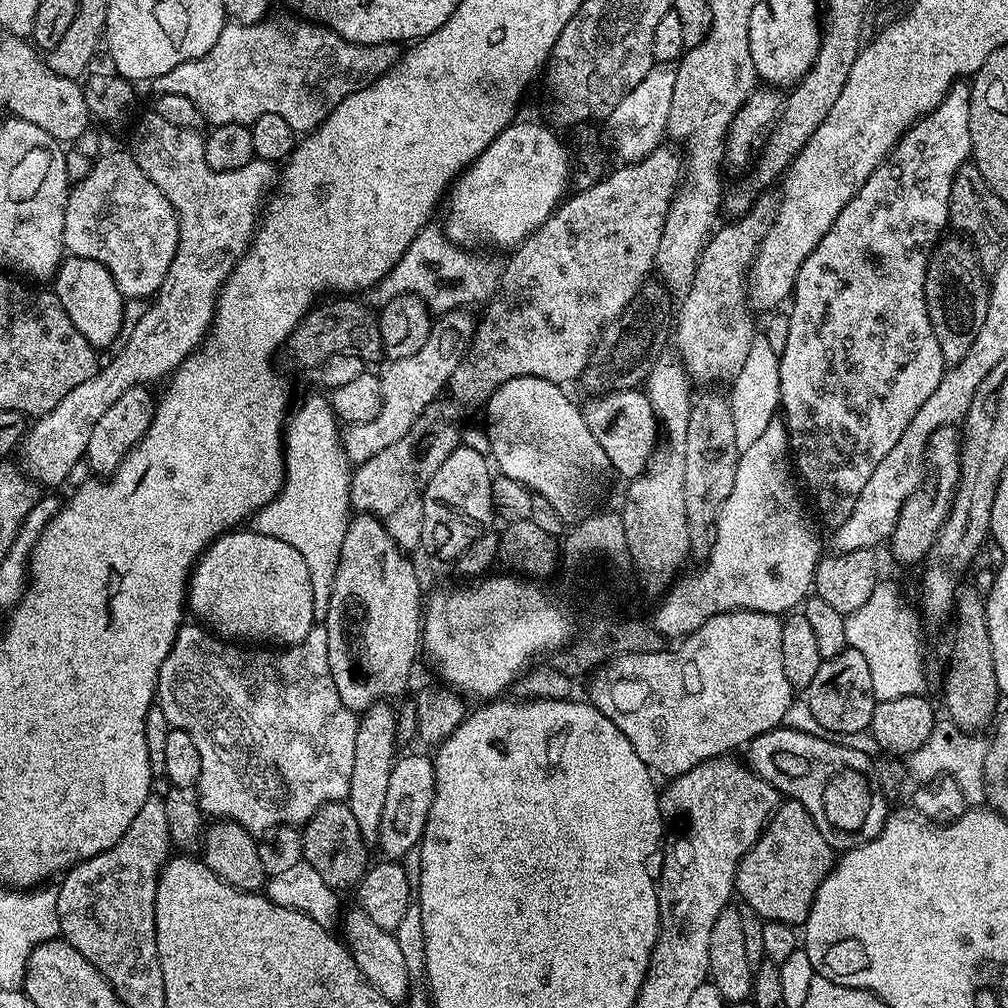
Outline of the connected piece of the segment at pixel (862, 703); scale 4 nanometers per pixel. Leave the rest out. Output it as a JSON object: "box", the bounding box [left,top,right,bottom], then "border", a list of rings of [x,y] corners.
{"box":[806,648,877,734],"border":[[[847,648],[838,658],[821,660],[814,682],[806,690],[806,701],[811,713],[830,732],[851,734],[870,729],[870,718],[877,704],[874,682],[870,678],[870,665],[858,650]]]}

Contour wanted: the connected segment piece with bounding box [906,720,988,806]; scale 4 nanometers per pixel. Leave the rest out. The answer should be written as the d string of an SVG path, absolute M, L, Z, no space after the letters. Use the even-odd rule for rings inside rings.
M939 721L930 738L906 758L909 775L924 784L941 776L950 776L961 786L969 805L981 805L984 801L985 762L988 753L987 741L981 738L981 735L962 731L952 721Z

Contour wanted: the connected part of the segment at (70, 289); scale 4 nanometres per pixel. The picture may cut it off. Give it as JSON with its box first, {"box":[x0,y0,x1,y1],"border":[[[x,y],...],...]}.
{"box":[54,256,126,350],"border":[[[68,256],[60,261],[60,269],[54,277],[54,291],[66,314],[70,314],[70,322],[78,326],[78,334],[82,334],[82,338],[86,338],[86,342],[90,342],[93,348],[103,350],[110,347],[116,339],[115,344],[121,339],[126,297],[118,290],[106,266],[86,258]]]}

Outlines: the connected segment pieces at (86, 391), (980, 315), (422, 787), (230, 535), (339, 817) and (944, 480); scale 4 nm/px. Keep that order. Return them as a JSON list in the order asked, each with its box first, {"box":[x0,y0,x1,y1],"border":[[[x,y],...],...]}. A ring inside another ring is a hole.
[{"box":[18,114,278,490],"border":[[[148,114],[137,122],[128,148],[139,168],[171,202],[179,220],[178,248],[162,286],[151,299],[146,314],[138,320],[134,330],[127,333],[116,356],[105,367],[103,365],[97,369],[89,380],[82,382],[82,386],[74,386],[74,390],[70,390],[70,394],[66,394],[66,398],[62,398],[62,402],[54,406],[54,410],[50,410],[45,416],[35,417],[33,424],[36,425],[29,432],[23,433],[18,445],[19,467],[27,473],[33,484],[45,484],[48,490],[56,490],[52,488],[58,487],[75,470],[76,463],[85,459],[90,434],[94,431],[94,422],[98,422],[98,418],[106,414],[113,402],[136,384],[150,384],[150,381],[160,377],[163,379],[174,372],[181,362],[200,346],[215,316],[220,288],[255,235],[258,213],[264,202],[262,196],[271,185],[275,185],[278,178],[277,169],[275,172],[275,165],[271,161],[255,158],[241,169],[214,170],[206,162],[204,139],[195,129],[174,126],[171,122],[166,122],[166,118],[158,118],[154,114]]]},{"box":[924,234,990,365],"border":[[[959,234],[945,235],[928,257],[924,287],[926,310],[945,365],[962,362],[962,358],[970,354],[970,346],[974,346],[974,338],[978,338],[982,322],[986,322],[990,284],[983,275],[972,241]]]},{"box":[376,754,436,861],"border":[[[422,754],[401,755],[390,772],[386,788],[382,820],[379,822],[379,838],[376,846],[387,860],[401,861],[405,854],[419,845],[428,821],[433,792],[436,789],[436,769],[433,759]]]},{"box":[187,530,318,646],"border":[[[233,530],[225,532],[223,536],[219,536],[217,540],[212,541],[204,549],[203,554],[201,554],[199,560],[196,561],[196,565],[192,568],[191,576],[188,577],[187,611],[191,615],[193,612],[197,616],[193,617],[209,632],[228,642],[267,642],[272,646],[291,646],[302,642],[318,620],[314,614],[314,590],[310,590],[310,570],[306,570],[306,558],[302,558],[302,554],[298,554],[298,550],[294,550],[294,546],[290,546],[290,542],[282,542],[282,538],[270,538],[266,534],[255,530],[244,531]]]},{"box":[300,803,370,889],"border":[[[347,803],[324,804],[303,825],[300,837],[304,851],[303,861],[318,870],[319,877],[332,889],[351,889],[359,884],[370,867],[369,845],[362,838],[362,830],[358,830],[358,822],[355,821],[354,814],[350,814]]]},{"box":[886,426,962,565],"border":[[[945,426],[939,428],[933,434],[930,441],[930,456],[936,460],[944,460],[940,464],[940,469],[936,472],[936,477],[929,479],[923,485],[922,490],[913,492],[910,498],[902,506],[898,514],[898,522],[894,526],[886,548],[892,551],[892,556],[896,560],[901,560],[904,564],[919,565],[927,557],[932,549],[932,543],[936,541],[940,528],[946,522],[948,511],[952,505],[952,499],[956,493],[956,487],[960,481],[960,442],[962,436],[955,427]]]}]

